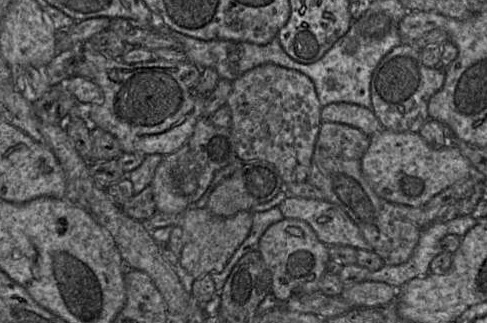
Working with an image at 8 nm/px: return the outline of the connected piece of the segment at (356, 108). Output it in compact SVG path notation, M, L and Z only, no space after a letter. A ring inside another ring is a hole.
M336 102L324 106L321 109L321 120L350 125L368 136L384 129L372 109L348 102Z

